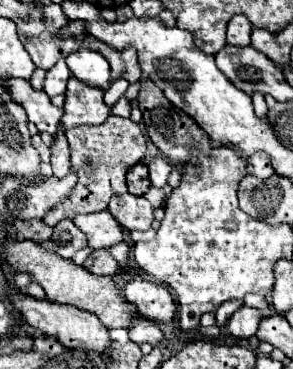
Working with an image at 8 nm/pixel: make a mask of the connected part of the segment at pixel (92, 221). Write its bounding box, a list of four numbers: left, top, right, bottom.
[74,211,122,249]

